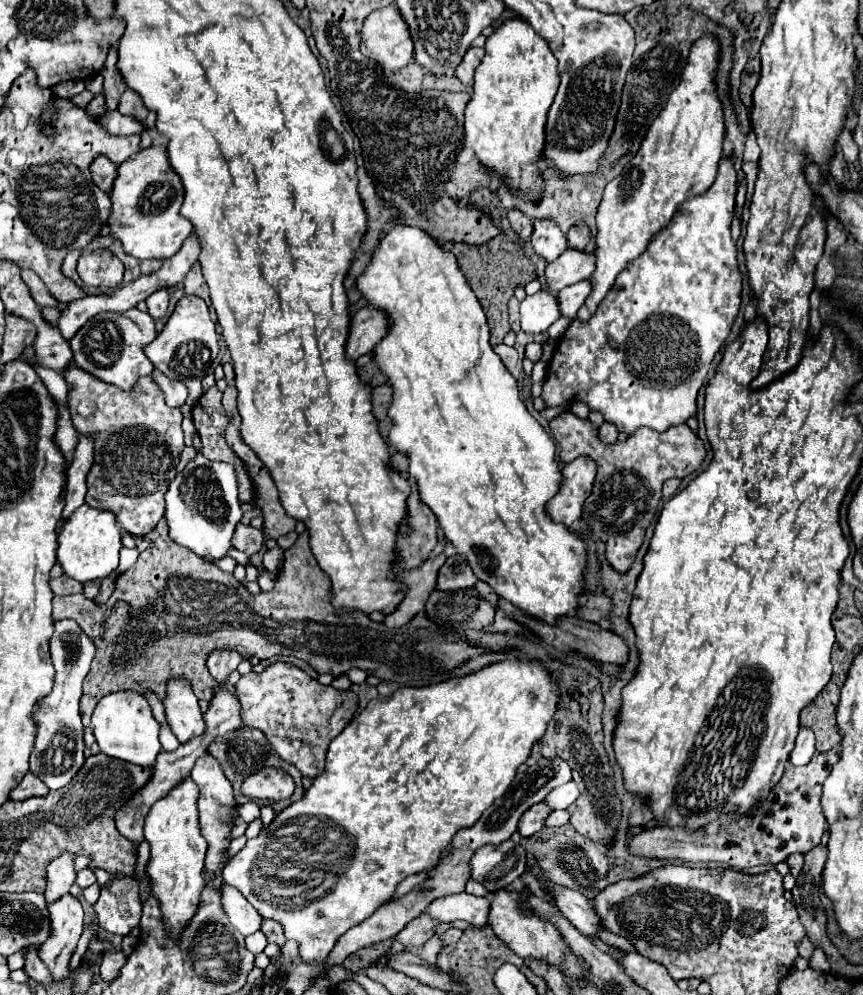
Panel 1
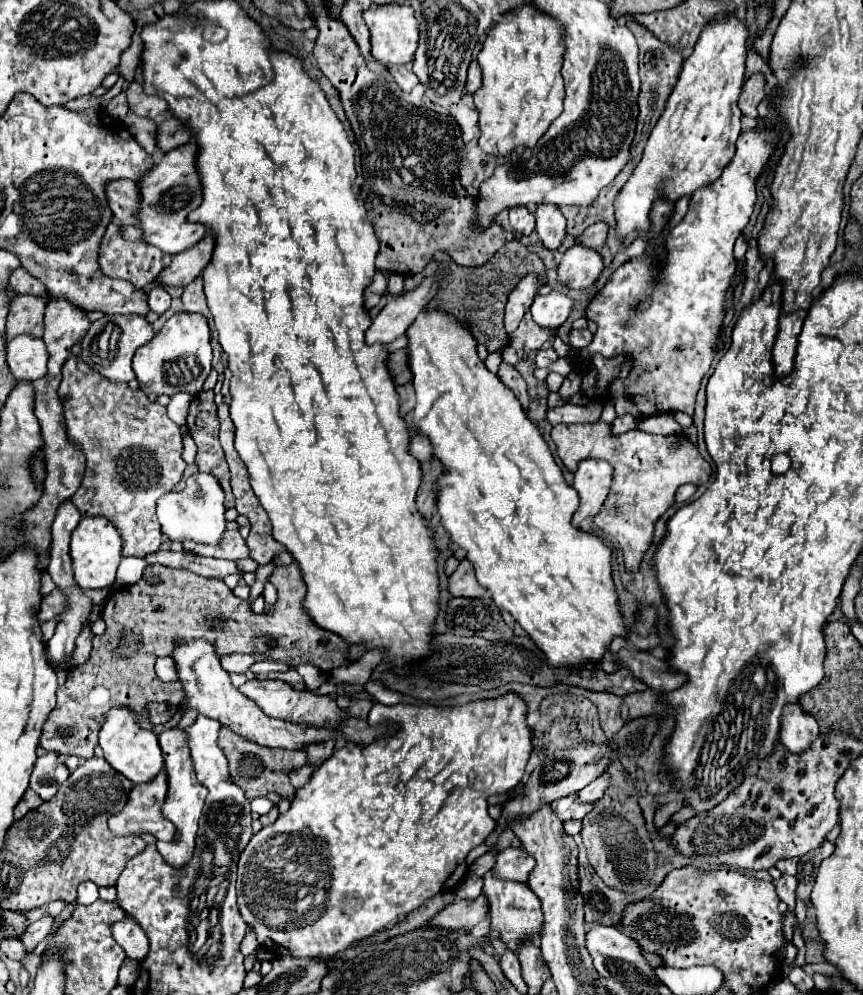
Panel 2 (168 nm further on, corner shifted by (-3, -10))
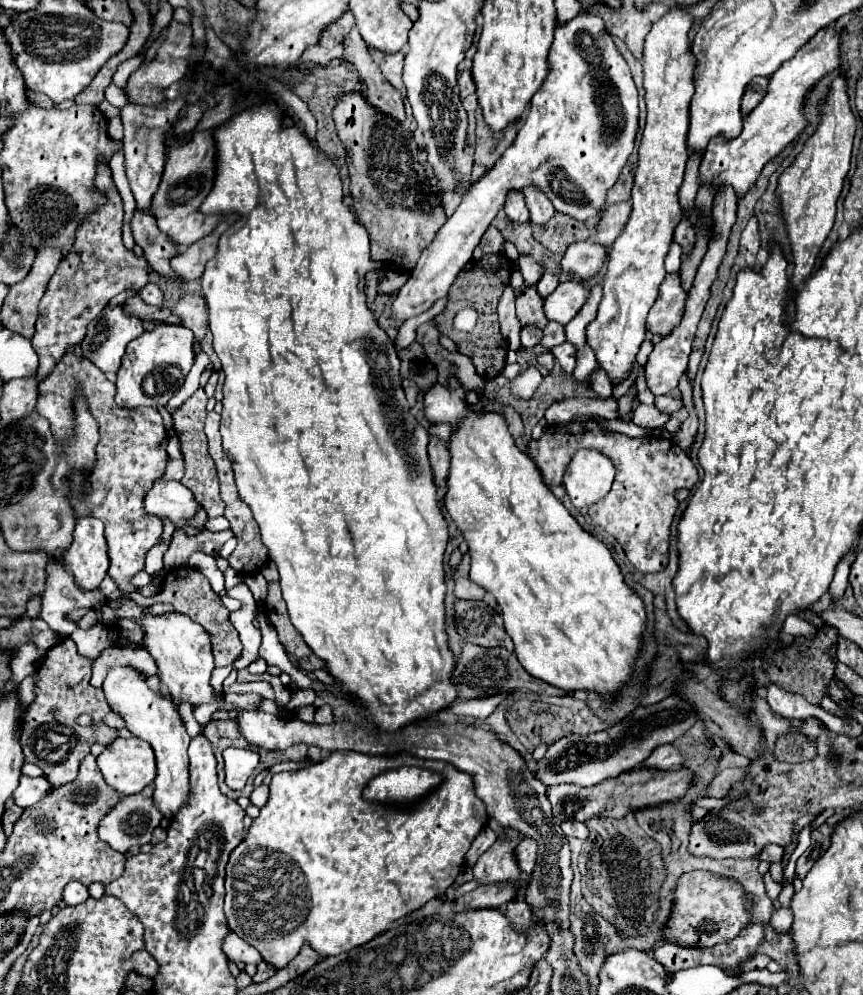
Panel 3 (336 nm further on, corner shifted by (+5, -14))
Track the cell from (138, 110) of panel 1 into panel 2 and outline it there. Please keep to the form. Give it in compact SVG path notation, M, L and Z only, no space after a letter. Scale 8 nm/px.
M134 80L134 82L128 86L126 96L128 96L128 108L130 108L136 116L156 120L156 118L162 118L164 112L168 110L168 106L166 106L166 102L164 102L162 98L144 94L142 84L140 84L138 80Z

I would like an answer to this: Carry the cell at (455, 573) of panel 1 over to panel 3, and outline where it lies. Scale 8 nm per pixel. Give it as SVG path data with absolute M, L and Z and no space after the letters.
M466 552L454 572L454 582L456 582L454 594L456 594L456 598L464 598L464 600L482 600L486 590L482 590L478 584L470 582L468 570L470 570L470 554Z

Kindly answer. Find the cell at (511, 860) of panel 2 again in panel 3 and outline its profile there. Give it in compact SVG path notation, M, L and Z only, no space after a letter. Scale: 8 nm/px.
M522 840L520 844L518 844L518 848L516 848L516 858L518 858L518 864L520 864L520 868L522 868L522 872L528 876L530 872L532 872L532 868L534 868L534 864L536 864L536 850L538 850L538 846L534 846L534 840Z

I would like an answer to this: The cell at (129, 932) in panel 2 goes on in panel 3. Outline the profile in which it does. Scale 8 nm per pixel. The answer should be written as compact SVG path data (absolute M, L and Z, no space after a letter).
M146 950L136 952L132 960L134 960L134 966L136 966L136 972L138 974L148 976L148 978L154 978L158 974L158 962Z

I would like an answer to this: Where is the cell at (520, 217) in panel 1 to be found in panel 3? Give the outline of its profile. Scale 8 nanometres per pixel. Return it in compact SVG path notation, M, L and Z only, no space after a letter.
M510 190L506 204L504 204L504 210L506 210L508 218L516 224L530 220L530 214L528 214L528 208L526 208L526 202L524 202L524 194L518 192L518 190Z

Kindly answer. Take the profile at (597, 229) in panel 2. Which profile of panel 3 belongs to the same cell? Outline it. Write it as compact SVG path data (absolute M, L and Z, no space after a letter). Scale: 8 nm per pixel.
M630 200L608 206L608 210L602 214L600 224L596 226L598 234L596 234L594 242L602 242L602 246L610 248L612 242L620 236L624 224L628 222L628 218L630 218L630 210L632 210L632 202L630 202Z

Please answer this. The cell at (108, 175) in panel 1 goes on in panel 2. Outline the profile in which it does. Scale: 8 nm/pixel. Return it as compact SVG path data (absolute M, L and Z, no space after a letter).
M110 180L104 186L106 200L114 212L114 216L126 224L136 226L136 208L138 208L138 186L132 180Z

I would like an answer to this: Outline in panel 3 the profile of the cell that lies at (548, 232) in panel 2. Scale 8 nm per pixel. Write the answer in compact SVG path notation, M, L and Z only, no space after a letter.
M528 186L524 196L526 196L526 206L530 210L532 224L546 224L554 216L554 206L546 198L546 194L542 194L542 190Z

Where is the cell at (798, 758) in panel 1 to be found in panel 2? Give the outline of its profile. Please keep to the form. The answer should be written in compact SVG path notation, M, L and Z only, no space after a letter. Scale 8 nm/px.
M800 704L786 706L780 730L780 742L786 746L786 750L802 754L802 750L810 748L810 742L814 742L814 738L818 738L818 724L814 718L810 714L804 714Z

